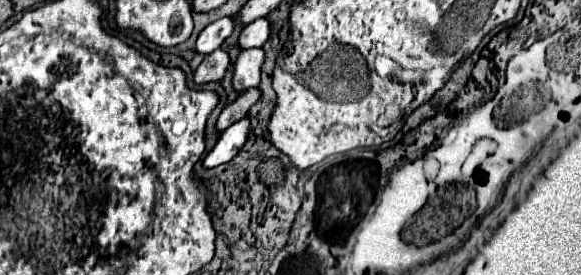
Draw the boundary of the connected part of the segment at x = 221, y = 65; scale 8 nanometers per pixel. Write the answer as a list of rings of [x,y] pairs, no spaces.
[[[214,50],[212,54],[208,54],[204,58],[204,62],[196,68],[194,72],[194,82],[198,84],[206,84],[206,82],[216,82],[216,80],[222,80],[224,74],[228,72],[230,68],[230,56],[226,50]]]

